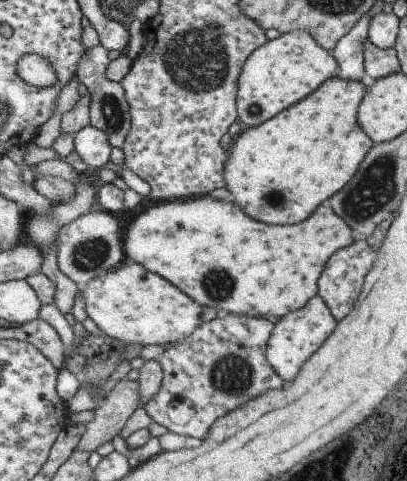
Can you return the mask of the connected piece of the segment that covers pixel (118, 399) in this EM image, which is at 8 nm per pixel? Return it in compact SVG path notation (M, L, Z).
M125 378L117 384L117 388L109 394L109 398L97 408L95 420L89 422L89 430L85 432L77 450L95 452L99 446L111 442L125 428L129 418L141 408L141 382Z

